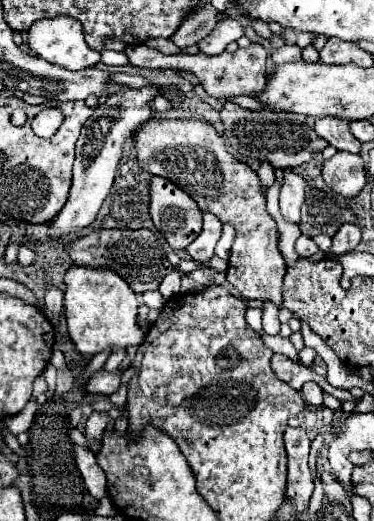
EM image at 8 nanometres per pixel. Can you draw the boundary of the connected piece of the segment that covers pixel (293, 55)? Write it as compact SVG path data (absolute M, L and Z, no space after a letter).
M281 46L273 50L271 54L275 64L287 64L287 62L301 62L301 48L299 46Z

